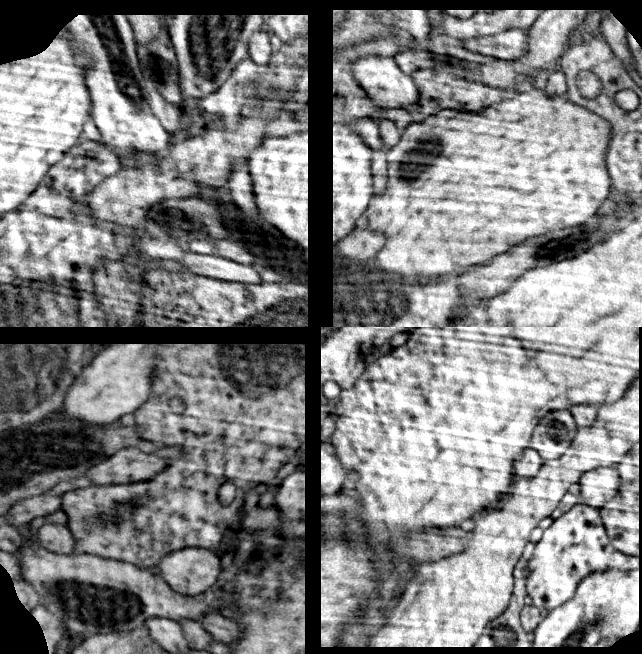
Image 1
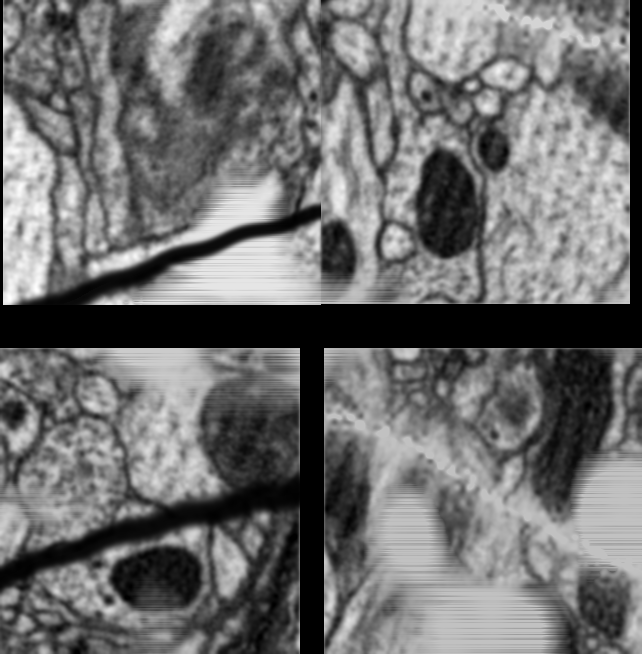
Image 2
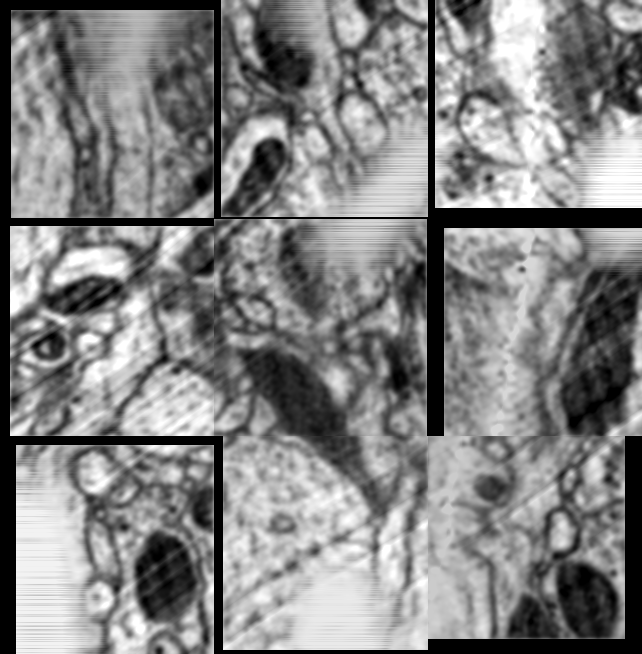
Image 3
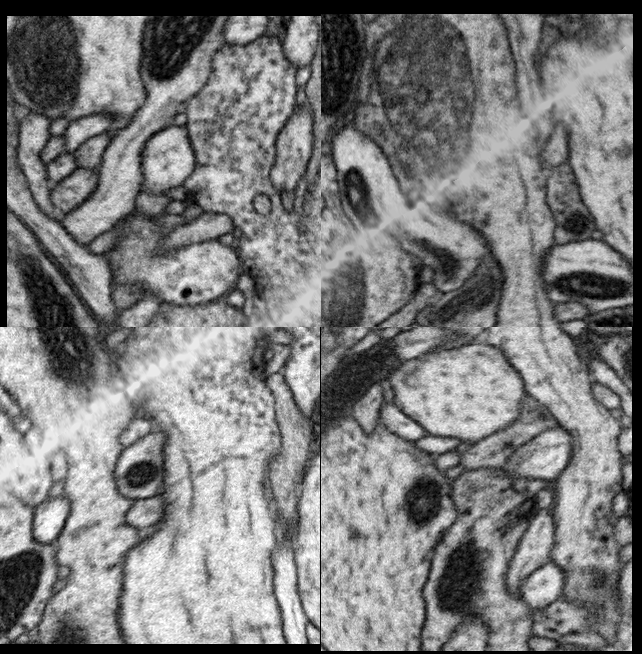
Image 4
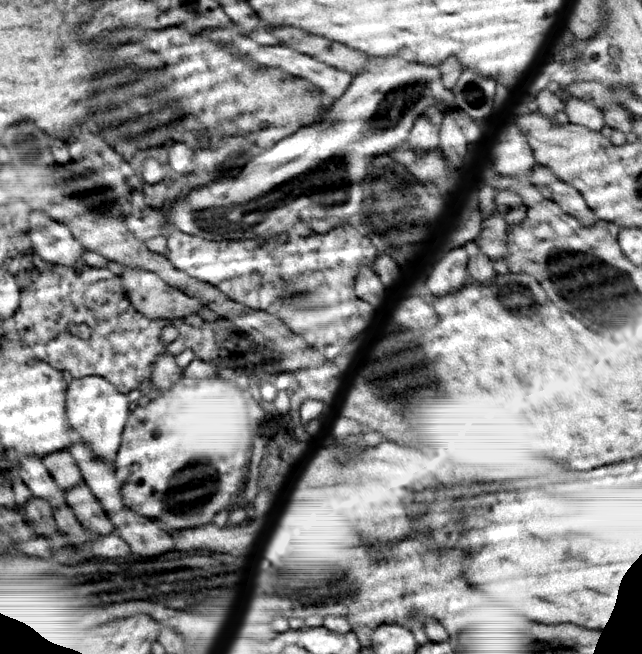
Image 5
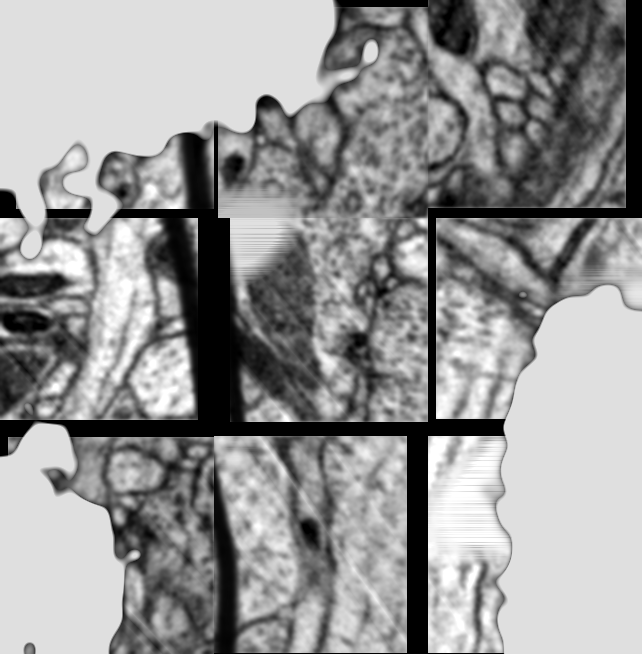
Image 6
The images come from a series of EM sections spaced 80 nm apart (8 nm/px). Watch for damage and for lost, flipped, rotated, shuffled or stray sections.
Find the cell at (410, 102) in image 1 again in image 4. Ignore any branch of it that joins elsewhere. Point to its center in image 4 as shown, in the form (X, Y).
(544, 457)

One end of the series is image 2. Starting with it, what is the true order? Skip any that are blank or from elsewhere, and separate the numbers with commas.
2, 5, 3, 4, 6, 1

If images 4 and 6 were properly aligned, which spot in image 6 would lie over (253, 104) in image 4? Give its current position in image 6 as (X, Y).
(378, 97)

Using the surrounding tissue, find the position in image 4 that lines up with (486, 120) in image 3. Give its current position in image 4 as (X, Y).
(162, 159)

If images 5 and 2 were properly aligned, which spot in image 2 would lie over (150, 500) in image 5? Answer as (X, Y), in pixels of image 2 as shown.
(188, 544)

